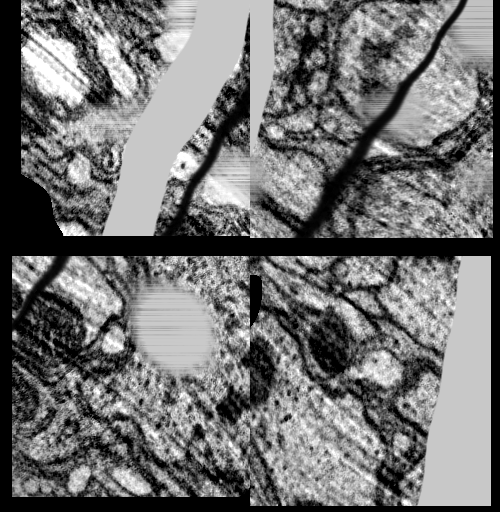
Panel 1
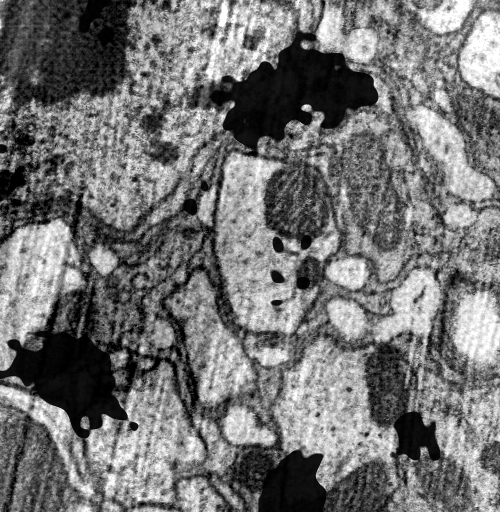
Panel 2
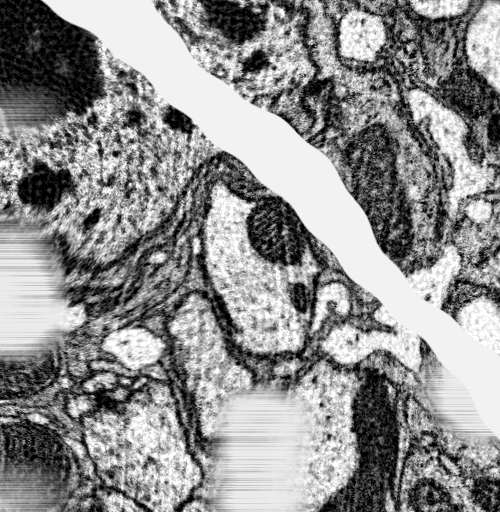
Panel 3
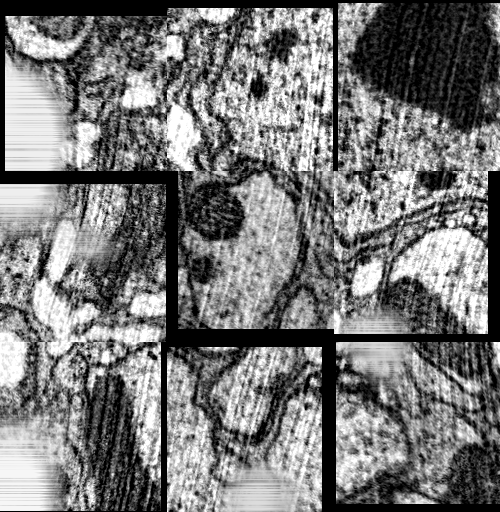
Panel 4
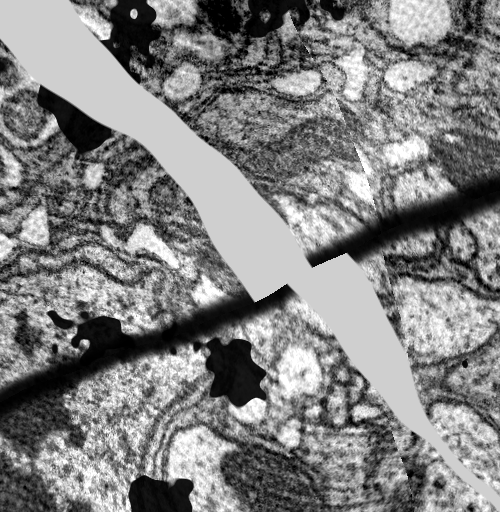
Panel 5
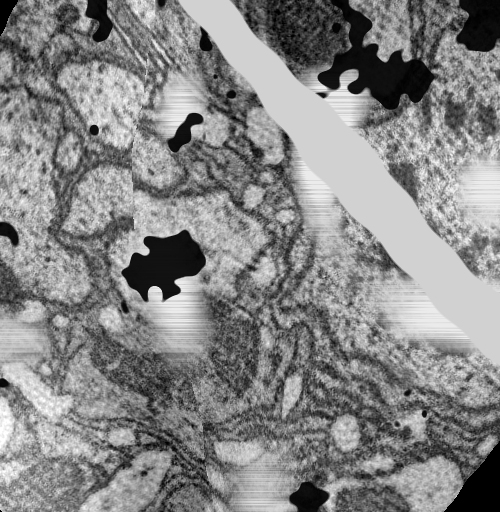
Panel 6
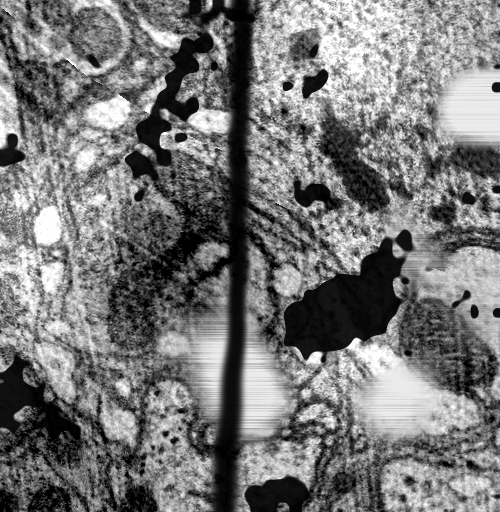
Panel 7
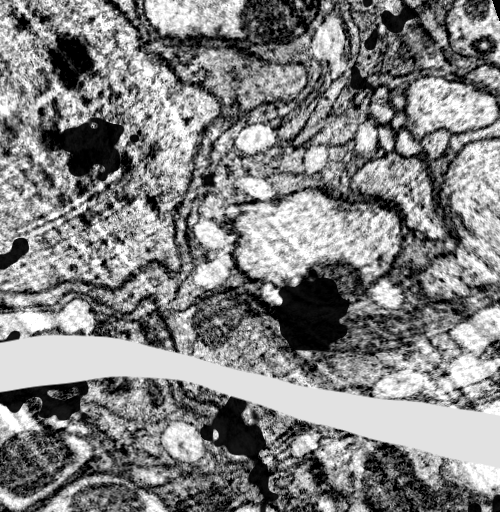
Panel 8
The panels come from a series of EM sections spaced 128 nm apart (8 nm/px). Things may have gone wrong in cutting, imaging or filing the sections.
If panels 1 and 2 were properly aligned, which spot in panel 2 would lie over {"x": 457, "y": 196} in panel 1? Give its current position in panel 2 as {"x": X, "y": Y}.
{"x": 79, "y": 163}

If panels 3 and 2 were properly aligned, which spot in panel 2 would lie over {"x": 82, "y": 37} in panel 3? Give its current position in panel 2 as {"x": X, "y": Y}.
{"x": 119, "y": 19}

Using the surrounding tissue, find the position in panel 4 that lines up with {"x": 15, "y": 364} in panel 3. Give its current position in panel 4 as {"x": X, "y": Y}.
{"x": 421, "y": 314}

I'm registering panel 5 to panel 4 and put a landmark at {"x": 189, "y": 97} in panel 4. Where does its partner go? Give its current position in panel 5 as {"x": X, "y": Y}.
{"x": 83, "y": 234}

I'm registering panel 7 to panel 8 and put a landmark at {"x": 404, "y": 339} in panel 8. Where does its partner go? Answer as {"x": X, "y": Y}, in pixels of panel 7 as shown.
{"x": 119, "y": 347}

